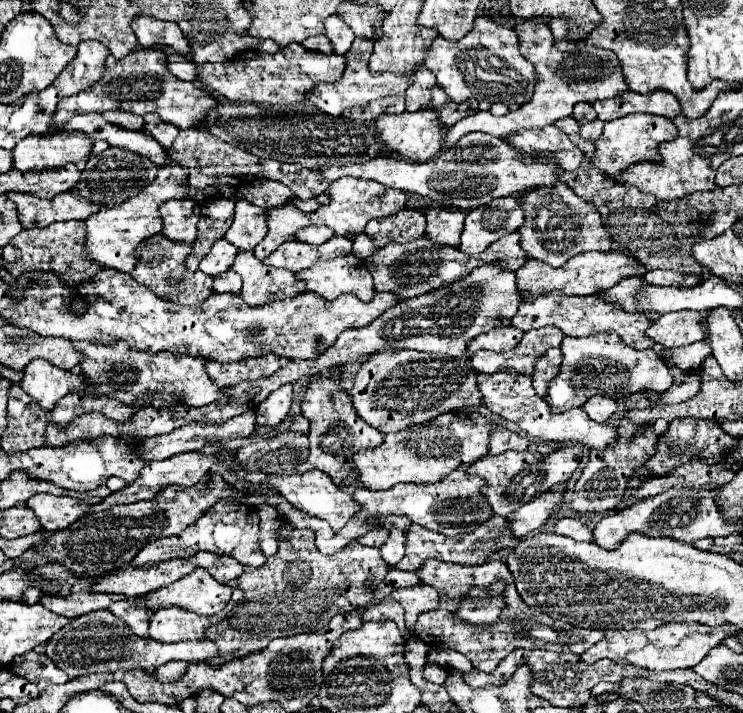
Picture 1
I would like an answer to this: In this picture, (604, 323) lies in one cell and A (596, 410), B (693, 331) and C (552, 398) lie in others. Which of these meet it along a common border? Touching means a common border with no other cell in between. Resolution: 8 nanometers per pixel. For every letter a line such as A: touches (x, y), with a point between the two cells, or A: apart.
A: apart
B: touches (649, 336)
C: touches (617, 335)

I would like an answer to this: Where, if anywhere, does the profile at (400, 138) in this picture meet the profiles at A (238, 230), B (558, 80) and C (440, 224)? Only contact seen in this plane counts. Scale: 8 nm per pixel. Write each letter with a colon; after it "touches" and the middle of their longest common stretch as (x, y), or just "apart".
A: apart
B: touches (442, 139)
C: apart

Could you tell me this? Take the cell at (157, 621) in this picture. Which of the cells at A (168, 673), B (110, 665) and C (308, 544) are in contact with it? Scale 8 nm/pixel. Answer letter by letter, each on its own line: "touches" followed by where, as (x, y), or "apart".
A: apart
B: touches (175, 642)
C: touches (229, 612)

